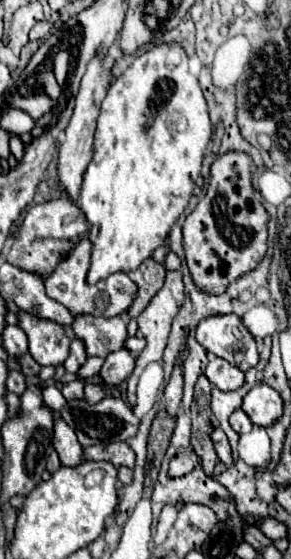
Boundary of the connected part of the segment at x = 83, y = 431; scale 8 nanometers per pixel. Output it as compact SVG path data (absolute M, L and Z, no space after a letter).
M105 396L99 404L87 404L85 400L69 400L63 410L61 418L75 430L77 440L83 448L93 444L107 444L107 442L125 442L137 434L139 418L133 414L131 406L125 404L119 396Z

